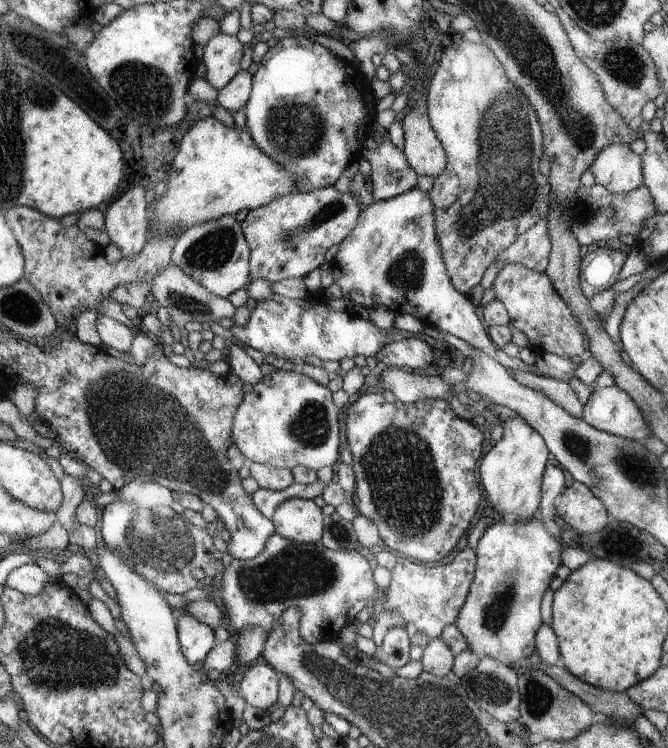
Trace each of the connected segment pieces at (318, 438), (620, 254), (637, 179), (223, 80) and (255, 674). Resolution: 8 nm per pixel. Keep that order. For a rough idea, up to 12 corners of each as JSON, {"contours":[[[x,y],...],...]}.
{"contours":[[[283,369],[250,387],[232,443],[252,463],[340,456],[332,392]],[[591,247],[580,262],[586,298],[616,284],[628,253]],[[628,146],[602,148],[596,184],[618,194],[642,185],[643,160]],[[216,34],[203,48],[206,80],[218,92],[240,71],[244,44]],[[252,663],[238,694],[258,710],[270,711],[279,698],[271,664]]]}

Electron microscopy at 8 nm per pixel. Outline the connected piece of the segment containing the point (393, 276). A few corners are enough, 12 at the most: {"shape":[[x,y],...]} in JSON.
{"shape":[[431,196],[366,207],[330,262],[347,302],[458,336],[510,370],[595,386],[568,357],[492,342],[452,286]]}

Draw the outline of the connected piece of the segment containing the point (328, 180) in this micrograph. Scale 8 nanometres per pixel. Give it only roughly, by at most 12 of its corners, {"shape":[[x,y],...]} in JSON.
{"shape":[[306,36],[253,76],[247,132],[334,186],[374,132],[369,74]]}

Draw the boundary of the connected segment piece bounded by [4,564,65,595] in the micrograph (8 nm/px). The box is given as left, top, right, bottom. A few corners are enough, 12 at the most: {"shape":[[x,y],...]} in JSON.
{"shape":[[39,565],[13,569],[4,586],[34,595],[62,578],[46,574]]}

